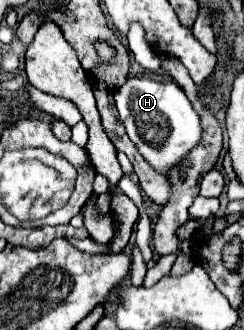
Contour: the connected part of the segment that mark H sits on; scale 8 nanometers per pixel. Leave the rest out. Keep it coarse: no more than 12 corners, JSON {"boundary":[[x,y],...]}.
{"boundary":[[129,76],[115,106],[161,174],[199,142],[173,80]]}

